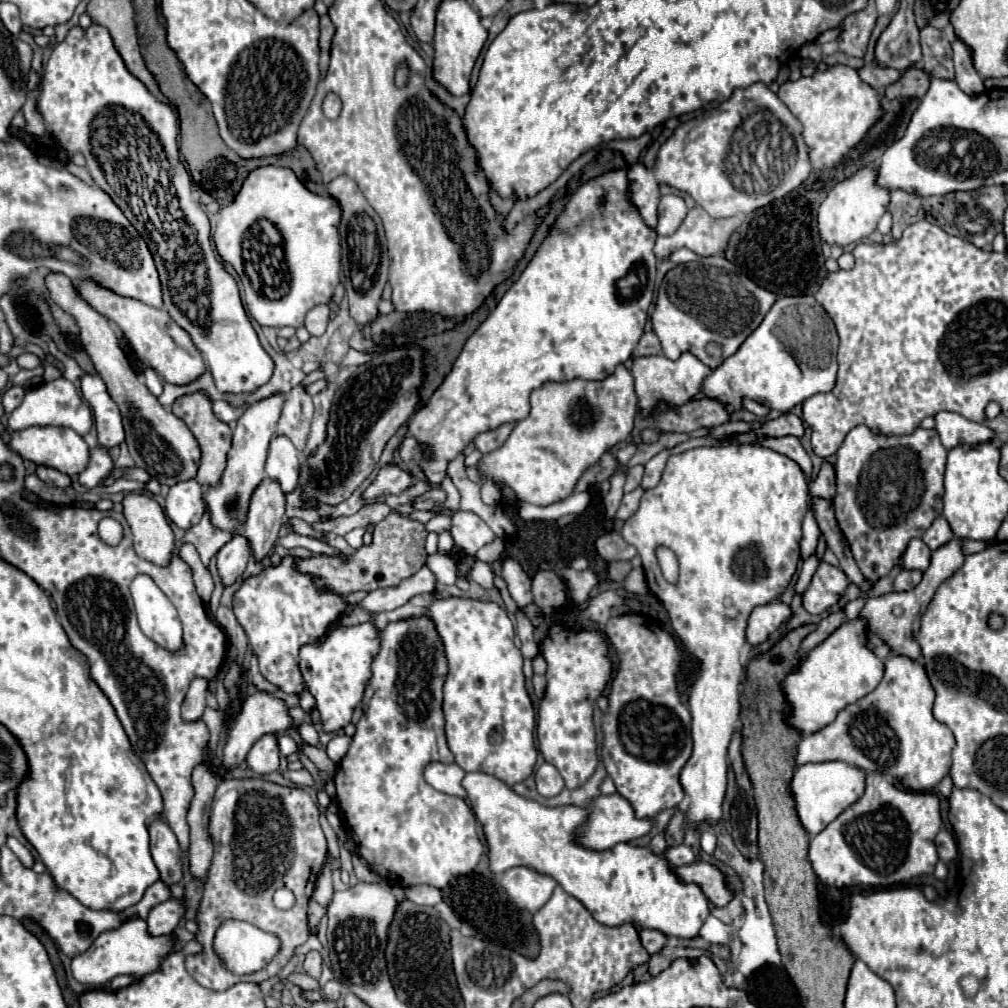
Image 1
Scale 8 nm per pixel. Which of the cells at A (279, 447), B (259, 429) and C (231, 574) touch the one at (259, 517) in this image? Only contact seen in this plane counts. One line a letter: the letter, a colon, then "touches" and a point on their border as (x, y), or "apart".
A: touches (277, 485)
B: touches (248, 505)
C: touches (246, 541)

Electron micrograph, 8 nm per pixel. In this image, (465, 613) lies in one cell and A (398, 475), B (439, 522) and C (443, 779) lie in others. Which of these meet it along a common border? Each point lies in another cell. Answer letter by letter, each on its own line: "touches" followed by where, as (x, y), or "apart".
A: apart
B: apart
C: touches (460, 767)

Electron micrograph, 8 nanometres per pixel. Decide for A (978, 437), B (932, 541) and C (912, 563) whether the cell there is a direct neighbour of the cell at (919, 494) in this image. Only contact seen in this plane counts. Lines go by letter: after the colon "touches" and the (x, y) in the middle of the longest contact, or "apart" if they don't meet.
A: touches (940, 439)
B: touches (929, 525)
C: touches (906, 547)

